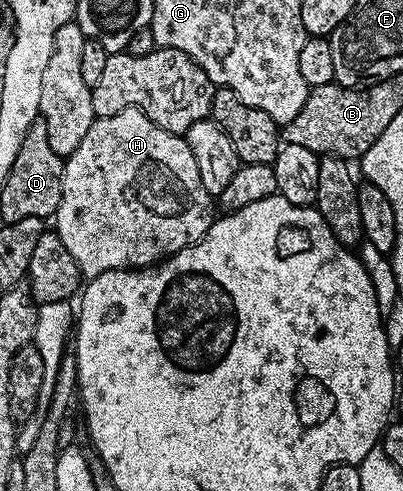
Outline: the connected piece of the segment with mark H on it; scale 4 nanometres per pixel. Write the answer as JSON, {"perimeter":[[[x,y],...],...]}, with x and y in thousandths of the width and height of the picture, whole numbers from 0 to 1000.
{"perimeter":[[[310,224],[288,236],[236,238],[228,261],[218,261],[208,285],[199,285],[199,301],[189,301],[189,310],[169,316],[154,340],[154,397],[139,438],[139,450],[144,450],[139,473],[149,481],[149,489],[159,489],[159,505],[169,505],[169,513],[179,513],[179,530],[189,530],[189,538],[216,568],[248,562],[270,550],[320,550],[385,540],[419,525],[424,517],[494,493],[516,473],[533,442],[533,405],[516,391],[516,383],[506,383],[506,373],[496,367],[496,342],[486,342],[486,318],[476,318],[476,301],[467,301],[459,279],[397,261],[355,224]]]}

